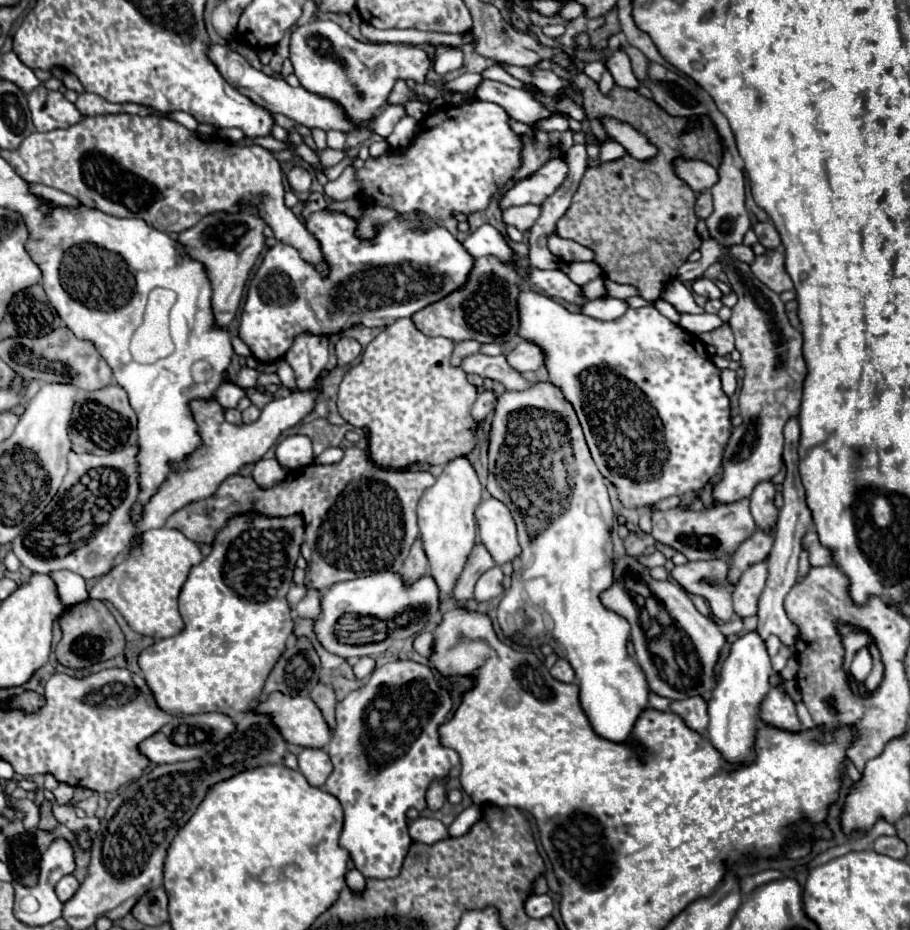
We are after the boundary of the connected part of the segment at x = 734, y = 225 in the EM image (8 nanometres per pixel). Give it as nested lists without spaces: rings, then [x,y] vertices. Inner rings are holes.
[[[728,150],[724,152],[724,160],[722,166],[718,168],[718,176],[720,180],[710,188],[710,194],[714,198],[714,212],[706,220],[706,226],[712,240],[720,242],[724,248],[732,248],[736,244],[742,244],[744,234],[750,230],[750,216],[744,206],[744,172],[734,166]]]

